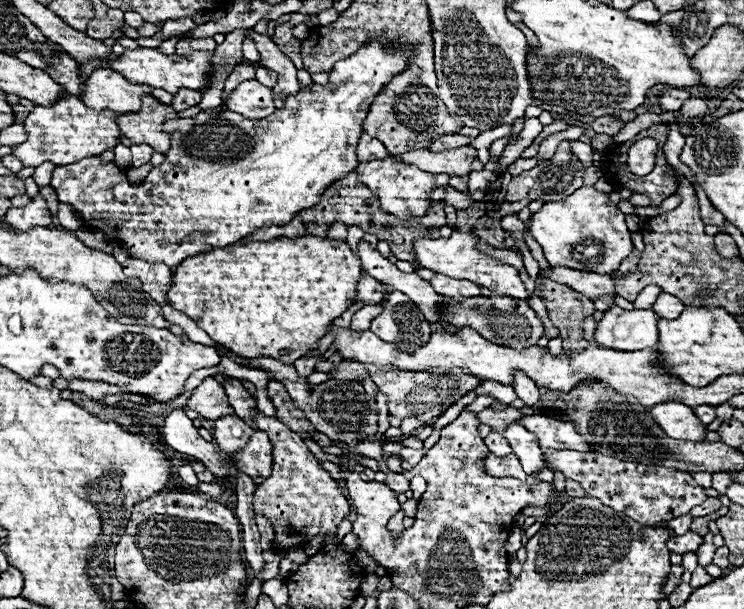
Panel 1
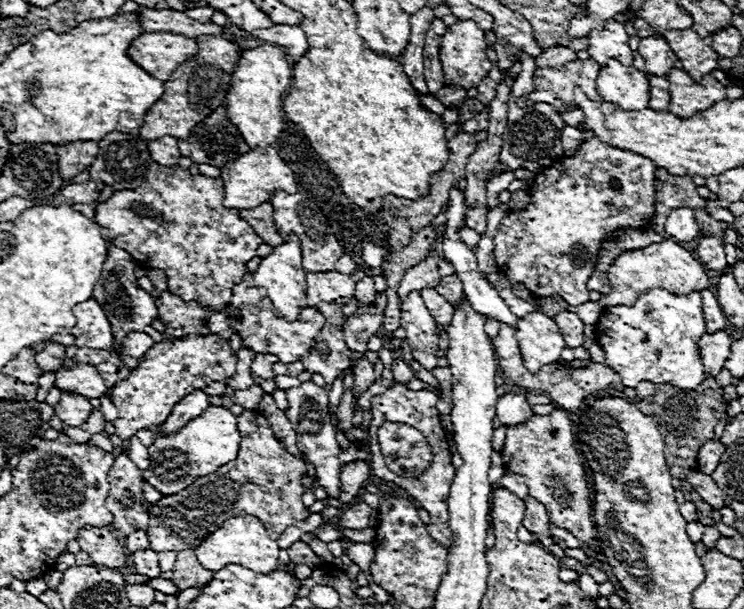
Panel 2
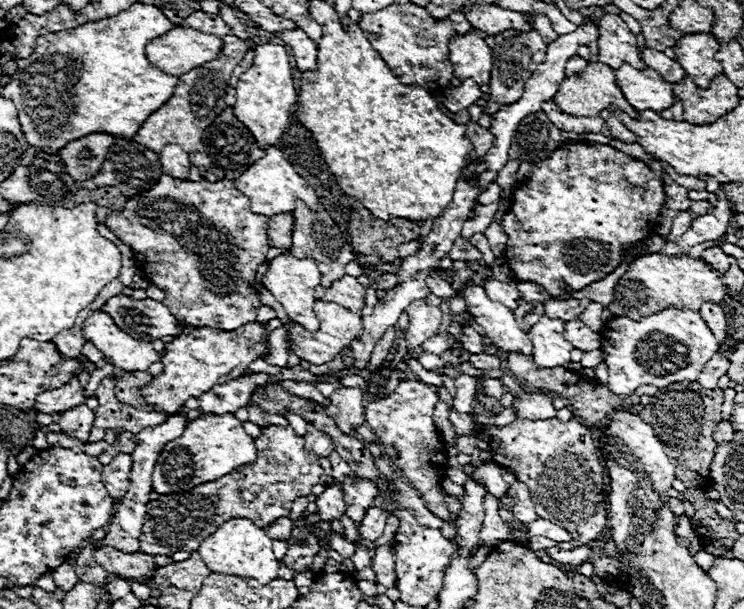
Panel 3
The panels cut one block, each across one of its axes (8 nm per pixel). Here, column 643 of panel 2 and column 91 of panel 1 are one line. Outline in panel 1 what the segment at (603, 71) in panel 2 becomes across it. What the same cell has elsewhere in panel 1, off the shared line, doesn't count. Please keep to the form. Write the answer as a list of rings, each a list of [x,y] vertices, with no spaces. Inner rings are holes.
[[[98,68],[80,84],[80,100],[92,110],[112,110],[116,114],[140,110],[140,94],[152,92],[144,84],[130,84],[120,72]]]

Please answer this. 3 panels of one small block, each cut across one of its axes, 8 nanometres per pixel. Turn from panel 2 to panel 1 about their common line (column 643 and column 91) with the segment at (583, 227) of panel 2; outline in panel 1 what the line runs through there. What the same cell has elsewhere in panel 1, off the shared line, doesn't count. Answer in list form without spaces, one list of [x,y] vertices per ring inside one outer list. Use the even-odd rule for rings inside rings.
[[[382,42],[366,44],[360,52],[334,64],[328,86],[302,88],[284,102],[284,108],[262,120],[250,120],[220,108],[202,110],[194,118],[166,120],[164,132],[170,136],[170,150],[164,154],[164,162],[154,166],[138,184],[128,182],[126,174],[114,162],[88,156],[76,164],[56,166],[50,186],[56,190],[58,200],[72,206],[88,226],[104,232],[112,240],[124,242],[132,258],[176,268],[176,264],[188,256],[196,256],[196,252],[220,248],[232,244],[232,240],[246,238],[258,228],[292,220],[296,212],[318,204],[320,192],[324,192],[332,180],[356,170],[356,140],[362,132],[362,120],[376,92],[380,92],[396,72],[406,68],[408,56],[408,48],[386,54]]]

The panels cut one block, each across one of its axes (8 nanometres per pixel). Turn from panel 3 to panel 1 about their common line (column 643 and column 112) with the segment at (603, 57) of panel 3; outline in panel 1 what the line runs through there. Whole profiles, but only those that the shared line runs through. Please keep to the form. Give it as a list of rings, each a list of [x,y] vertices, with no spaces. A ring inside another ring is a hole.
[[[138,48],[138,50],[124,50],[114,62],[110,62],[110,68],[116,68],[118,72],[124,72],[124,76],[128,76],[128,80],[132,80],[132,84],[146,84],[152,88],[162,88],[166,92],[176,92],[176,88],[192,88],[192,90],[200,90],[206,84],[206,76],[208,76],[208,68],[212,68],[208,64],[208,60],[212,58],[212,52],[190,52],[188,56],[176,56],[176,54],[162,54],[158,52],[158,48]]]

